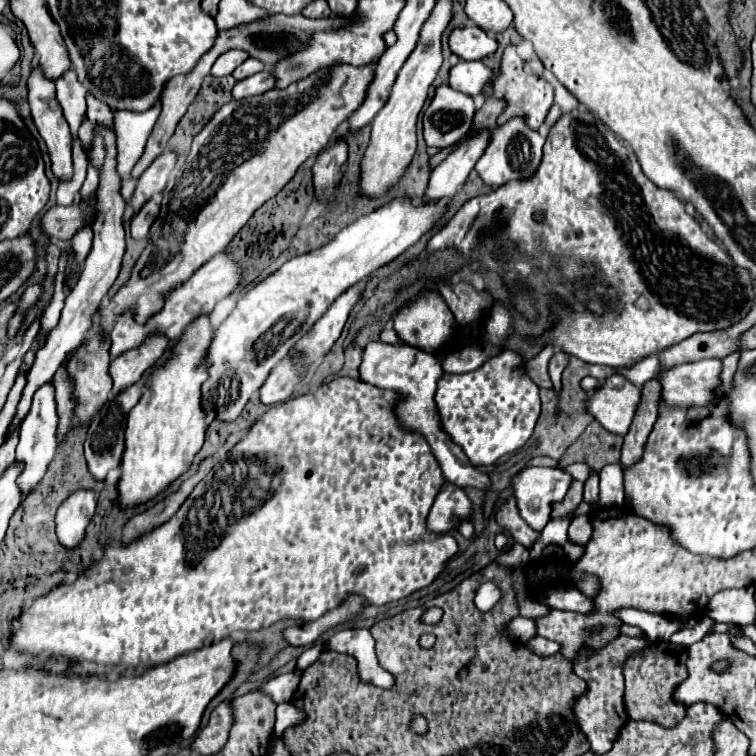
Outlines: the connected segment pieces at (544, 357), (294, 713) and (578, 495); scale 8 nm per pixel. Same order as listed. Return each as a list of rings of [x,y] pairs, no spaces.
[[[552,346],[544,347],[540,354],[526,362],[528,375],[539,387],[548,389],[553,387],[548,373],[548,363],[555,352]]]
[[[286,702],[276,708],[276,716],[278,718],[276,718],[276,728],[274,728],[274,738],[282,738],[288,726],[296,726],[304,722],[306,712],[302,712],[302,708],[296,708],[292,702]]]
[[[574,480],[572,482],[572,490],[564,496],[564,500],[560,502],[560,504],[554,504],[554,508],[552,508],[552,518],[572,518],[574,516],[574,510],[578,508],[578,504],[582,502],[582,482],[578,482],[578,480]]]

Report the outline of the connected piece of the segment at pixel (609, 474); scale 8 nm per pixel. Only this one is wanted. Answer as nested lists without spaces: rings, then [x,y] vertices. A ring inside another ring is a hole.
[[[608,464],[599,472],[599,505],[612,508],[624,504],[624,472],[620,464]],[[620,502],[608,507],[608,504]]]

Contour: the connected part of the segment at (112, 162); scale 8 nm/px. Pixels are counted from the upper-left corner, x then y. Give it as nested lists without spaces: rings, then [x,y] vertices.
[[[98,130],[96,134],[96,142],[92,146],[90,152],[90,162],[100,170],[100,184],[98,184],[98,196],[100,196],[100,214],[96,218],[96,224],[92,224],[92,232],[94,232],[94,244],[90,254],[84,260],[82,272],[78,276],[76,286],[70,290],[70,294],[66,296],[66,304],[62,308],[62,316],[58,326],[48,334],[48,340],[44,344],[44,348],[38,350],[36,354],[36,362],[30,368],[30,372],[26,374],[26,386],[22,390],[18,408],[16,408],[16,416],[12,420],[12,424],[8,426],[8,432],[14,432],[16,426],[24,420],[24,416],[30,410],[32,404],[32,396],[34,392],[46,384],[48,380],[52,380],[54,372],[58,370],[58,366],[62,364],[62,360],[66,358],[68,352],[72,352],[74,348],[78,348],[82,344],[82,340],[88,336],[92,324],[94,324],[94,316],[102,304],[102,298],[108,294],[110,286],[114,284],[118,272],[120,272],[120,262],[122,256],[126,252],[126,244],[124,244],[124,226],[122,226],[122,214],[126,208],[126,202],[120,194],[120,176],[116,172],[116,134],[112,130]]]

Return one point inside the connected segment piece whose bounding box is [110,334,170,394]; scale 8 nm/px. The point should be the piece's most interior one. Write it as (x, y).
(126, 369)

